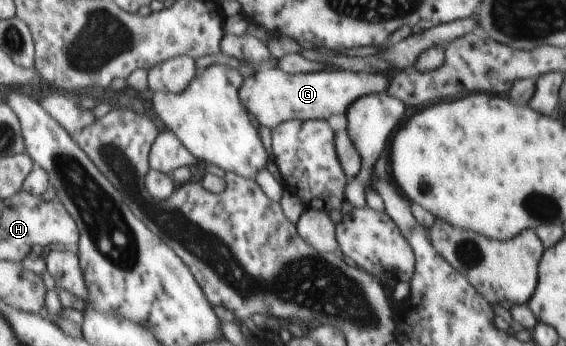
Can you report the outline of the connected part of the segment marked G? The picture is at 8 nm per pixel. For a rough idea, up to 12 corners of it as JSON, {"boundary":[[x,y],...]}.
{"boundary":[[261,68],[238,95],[259,126],[343,116],[385,74]]}

